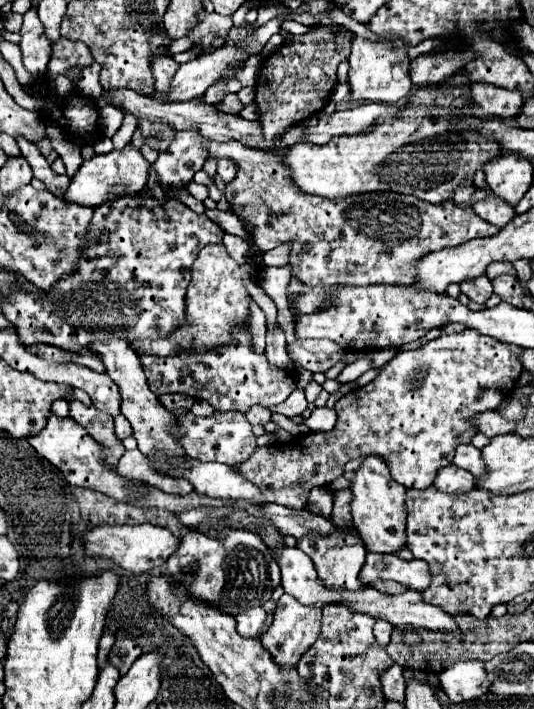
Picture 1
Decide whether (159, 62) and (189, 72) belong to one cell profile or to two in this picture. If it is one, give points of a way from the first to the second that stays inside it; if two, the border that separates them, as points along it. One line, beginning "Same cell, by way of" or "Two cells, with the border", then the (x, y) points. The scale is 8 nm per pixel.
Two cells, with the border (156, 91), (159, 91), (161, 94), (169, 93), (169, 90), (171, 89), (172, 79), (174, 78), (176, 71), (180, 68), (180, 64)

